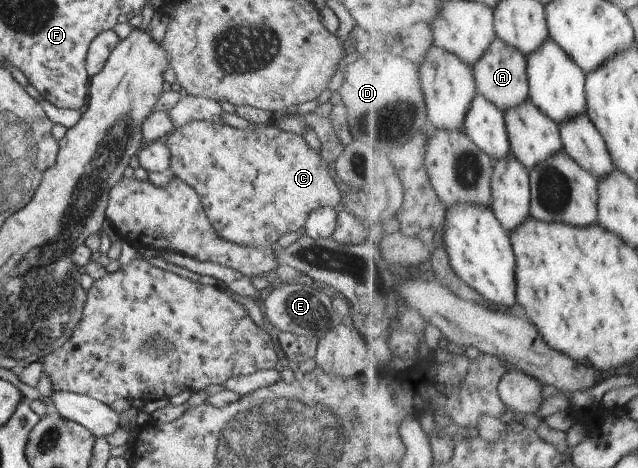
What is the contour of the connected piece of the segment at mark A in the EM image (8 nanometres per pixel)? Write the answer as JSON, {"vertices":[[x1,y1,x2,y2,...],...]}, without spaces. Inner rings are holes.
{"vertices":[[499,36,493,40,493,44,487,54,473,66,478,92,487,100,491,100,502,111,507,112,511,108,517,108,530,100,529,77,527,76,526,56,514,46,509,46]]}

